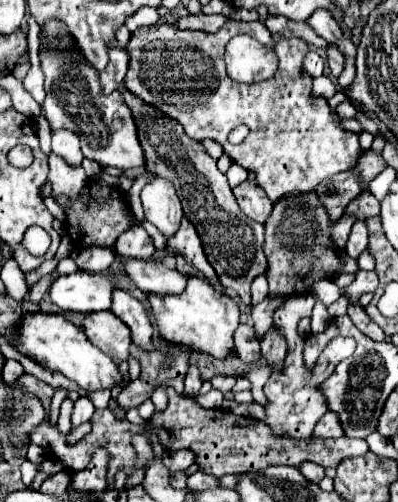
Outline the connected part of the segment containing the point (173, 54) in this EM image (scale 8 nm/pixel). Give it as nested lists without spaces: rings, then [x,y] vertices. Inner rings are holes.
[[[229,19],[217,33],[181,31],[165,23],[139,27],[131,33],[125,49],[129,53],[125,89],[179,121],[191,139],[203,141],[209,137],[217,141],[233,163],[257,173],[257,183],[271,201],[295,191],[315,189],[325,179],[351,169],[363,151],[357,133],[345,131],[331,115],[327,99],[313,95],[313,77],[303,71],[303,61],[309,53],[309,45],[303,39],[275,43],[263,23]],[[241,33],[263,45],[273,45],[279,67],[271,79],[247,85],[229,79],[225,73],[225,45]],[[237,125],[247,125],[249,135],[239,145],[233,145],[227,135]]]

